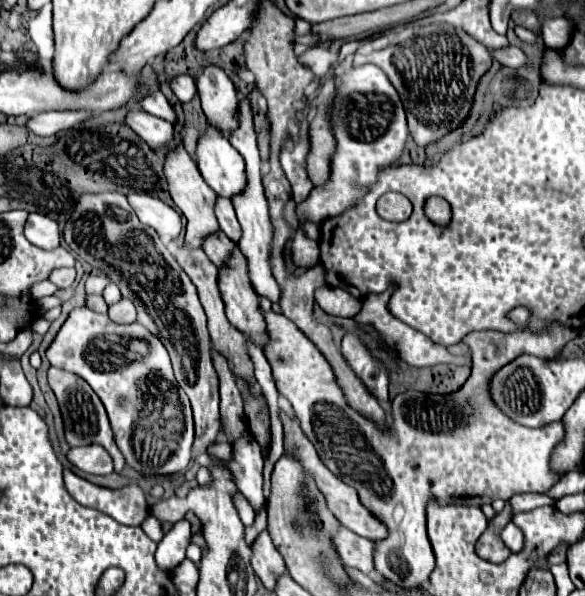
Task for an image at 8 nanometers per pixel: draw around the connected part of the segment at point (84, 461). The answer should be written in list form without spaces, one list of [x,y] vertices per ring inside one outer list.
[[[88,445],[88,447],[74,447],[66,453],[66,459],[78,467],[84,473],[92,475],[108,475],[114,471],[112,459],[100,445]]]

